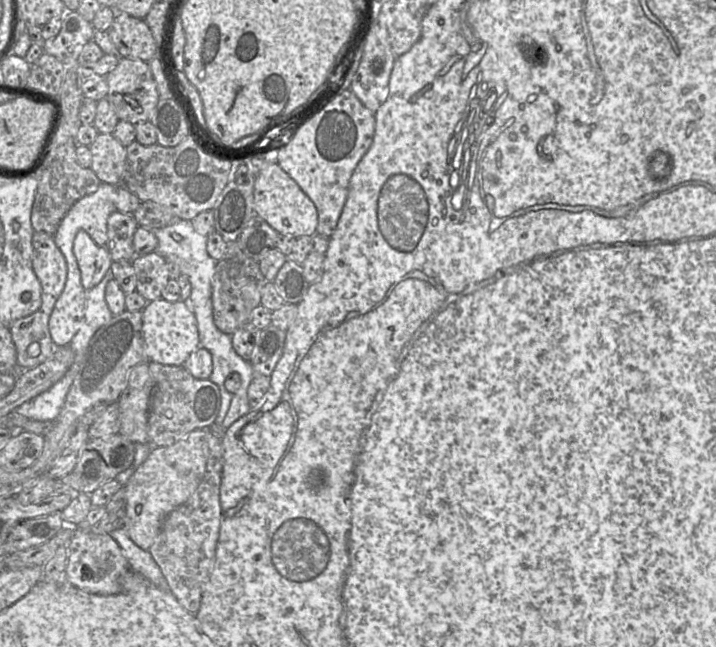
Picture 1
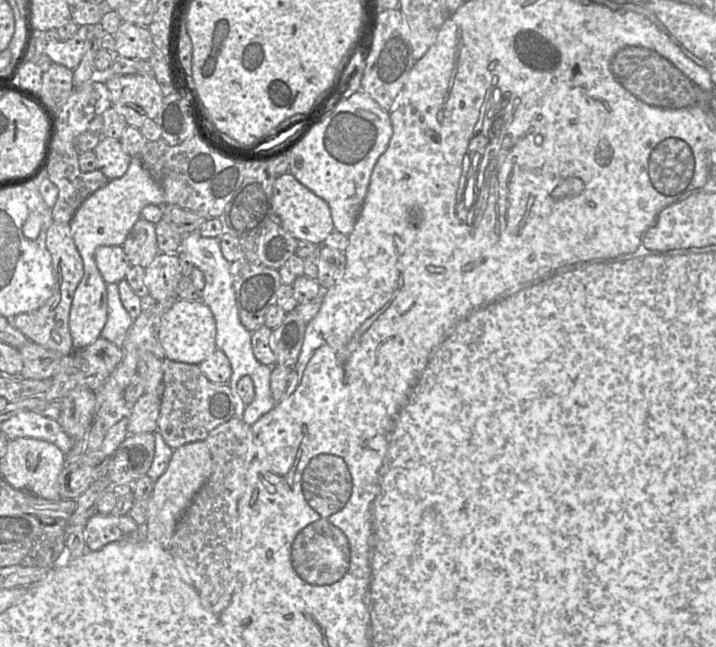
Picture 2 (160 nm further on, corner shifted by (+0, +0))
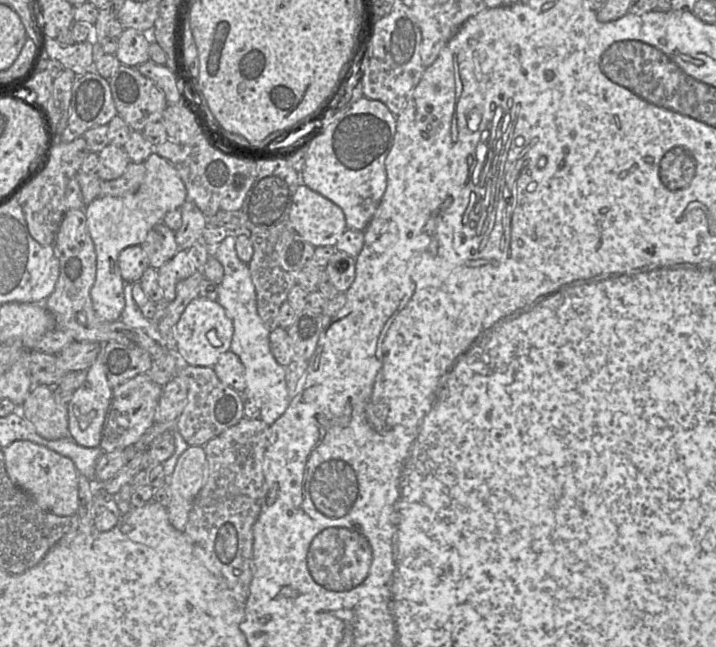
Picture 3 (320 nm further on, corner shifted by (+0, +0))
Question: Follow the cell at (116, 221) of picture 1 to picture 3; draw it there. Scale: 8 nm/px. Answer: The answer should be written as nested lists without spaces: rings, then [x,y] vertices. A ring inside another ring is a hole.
[[[163,223],[153,226],[140,246],[149,260],[150,267],[155,269],[165,264],[179,251],[175,232]]]

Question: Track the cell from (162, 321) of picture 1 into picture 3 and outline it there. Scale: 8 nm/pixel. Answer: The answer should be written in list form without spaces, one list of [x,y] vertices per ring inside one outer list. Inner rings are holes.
[[[195,298],[182,313],[174,329],[174,345],[183,364],[213,367],[220,356],[230,351],[233,322],[225,309],[215,300]]]

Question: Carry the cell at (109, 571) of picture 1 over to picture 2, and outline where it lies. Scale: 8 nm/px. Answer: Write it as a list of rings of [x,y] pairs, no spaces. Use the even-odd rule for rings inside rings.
[[[95,512],[85,523],[85,542],[89,551],[97,551],[122,537],[119,518],[114,514]]]

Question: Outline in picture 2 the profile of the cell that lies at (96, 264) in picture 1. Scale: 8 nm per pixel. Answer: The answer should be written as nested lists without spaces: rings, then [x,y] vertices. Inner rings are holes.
[[[100,246],[95,251],[95,262],[107,284],[119,283],[132,266],[122,246]]]

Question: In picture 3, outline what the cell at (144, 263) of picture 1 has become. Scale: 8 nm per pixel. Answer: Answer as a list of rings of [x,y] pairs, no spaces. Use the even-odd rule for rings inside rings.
[[[179,250],[173,258],[157,269],[158,284],[163,290],[163,299],[170,303],[176,297],[176,285],[196,272],[186,250]]]

